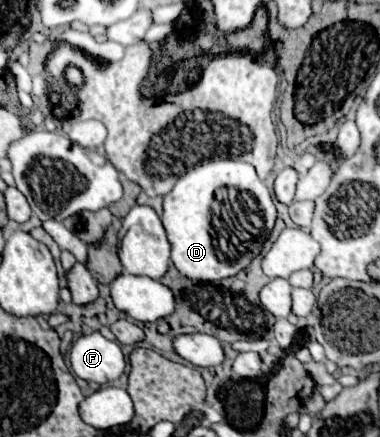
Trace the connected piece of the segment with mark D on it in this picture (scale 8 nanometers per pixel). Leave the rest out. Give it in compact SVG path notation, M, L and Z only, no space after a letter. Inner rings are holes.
M232 159L208 161L180 175L174 189L164 197L162 209L164 211L160 219L168 243L172 247L170 259L174 267L192 281L218 281L246 269L250 261L260 253L276 221L274 199L266 189L266 185L258 179L254 167L248 167L244 161L232 161Z

